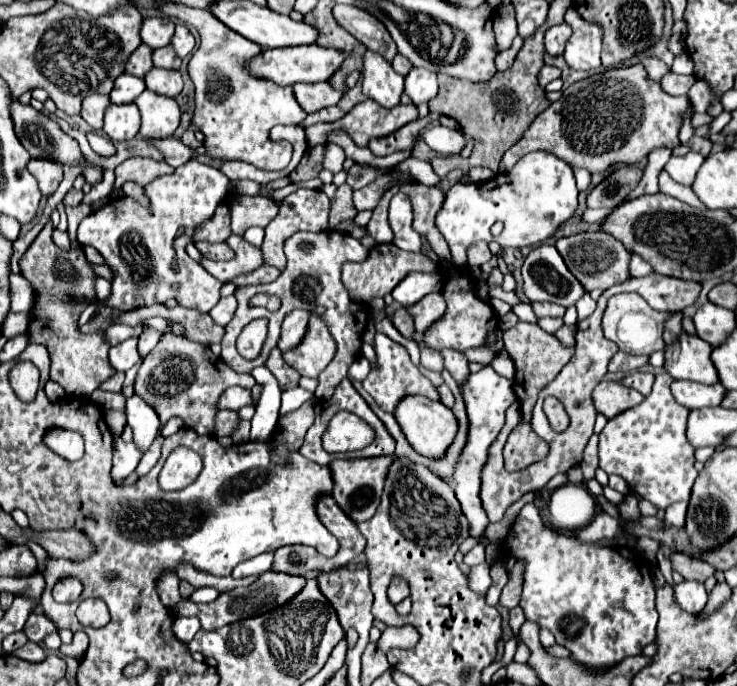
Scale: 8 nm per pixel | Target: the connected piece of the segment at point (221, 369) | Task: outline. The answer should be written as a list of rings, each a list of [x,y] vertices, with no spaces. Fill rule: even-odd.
[[[161,336],[159,344],[143,358],[135,380],[135,394],[155,408],[161,424],[173,416],[181,416],[187,428],[193,428],[199,434],[213,434],[217,400],[231,386],[253,388],[255,380],[251,374],[239,374],[231,370],[207,346],[171,344],[169,336]]]

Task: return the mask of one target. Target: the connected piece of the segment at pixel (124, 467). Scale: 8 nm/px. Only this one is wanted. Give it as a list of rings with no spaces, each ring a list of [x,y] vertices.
[[[121,438],[115,440],[113,446],[113,478],[115,482],[125,480],[139,464],[141,460],[141,450],[137,448],[135,442],[123,442]]]

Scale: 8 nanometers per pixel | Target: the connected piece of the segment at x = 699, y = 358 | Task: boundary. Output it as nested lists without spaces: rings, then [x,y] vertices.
[[[681,332],[679,338],[671,346],[665,346],[665,364],[663,364],[663,368],[675,380],[691,380],[691,382],[701,382],[701,384],[717,384],[719,376],[715,374],[715,366],[711,362],[711,350],[713,348],[709,346],[709,342],[701,340],[699,336],[691,336],[691,334]]]

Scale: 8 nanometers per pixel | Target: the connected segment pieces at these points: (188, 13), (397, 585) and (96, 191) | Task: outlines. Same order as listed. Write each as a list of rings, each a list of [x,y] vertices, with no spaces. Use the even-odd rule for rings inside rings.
[[[161,6],[161,12],[165,12],[171,18],[177,18],[185,24],[195,26],[201,36],[201,46],[197,48],[197,52],[193,54],[193,58],[189,62],[189,76],[195,84],[195,112],[193,112],[191,124],[205,134],[207,154],[211,158],[221,158],[221,160],[249,162],[249,164],[267,171],[284,169],[292,158],[292,144],[287,141],[274,142],[269,138],[269,130],[277,124],[301,124],[305,120],[307,112],[295,100],[293,88],[275,86],[275,82],[257,78],[243,68],[245,62],[255,58],[257,54],[261,54],[263,48],[257,46],[255,42],[235,34],[233,30],[227,30],[227,26],[223,26],[223,22],[219,22],[217,18],[211,18],[211,14],[207,14],[207,10],[189,8],[189,6]]]
[[[395,576],[395,578],[391,578],[391,584],[389,584],[389,588],[387,588],[387,596],[389,596],[389,602],[391,604],[399,604],[401,600],[405,600],[405,598],[409,598],[409,584],[407,584],[407,580],[403,580],[401,576]]]
[[[104,171],[102,180],[93,185],[90,192],[84,195],[83,202],[91,204],[94,201],[103,199],[110,193],[115,182],[114,171]]]

